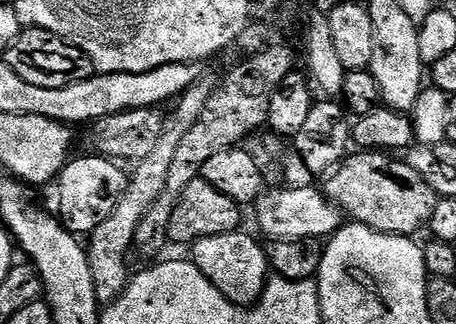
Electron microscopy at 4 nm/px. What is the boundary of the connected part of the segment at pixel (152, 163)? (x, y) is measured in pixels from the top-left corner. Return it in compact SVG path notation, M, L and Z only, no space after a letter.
M201 74L200 77L189 86L189 88L180 93L175 101L172 113L167 113L164 116L164 129L158 138L158 142L154 146L154 150L150 150L150 154L146 154L146 158L142 158L133 168L128 176L128 185L124 188L122 198L118 202L118 206L114 206L114 212L110 214L110 218L106 218L104 222L87 237L86 251L88 253L88 261L90 262L90 270L94 278L94 290L96 296L100 300L101 305L107 306L116 300L124 293L124 289L128 287L130 279L130 271L128 272L128 251L133 251L136 242L136 228L142 222L142 218L150 210L150 206L160 197L160 192L166 186L166 178L170 174L170 162L174 162L174 153L178 151L178 145L182 143L183 136L186 135L186 130L192 129L194 122L198 122L198 118L202 118L202 110L206 110L206 101L210 99L210 94L214 94L218 80L214 75Z

